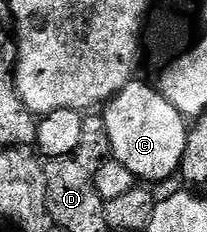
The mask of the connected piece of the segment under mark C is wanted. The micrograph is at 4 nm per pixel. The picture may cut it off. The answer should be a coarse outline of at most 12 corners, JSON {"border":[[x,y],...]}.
{"border":[[134,79],[103,109],[112,160],[134,178],[180,170],[186,118]]}

